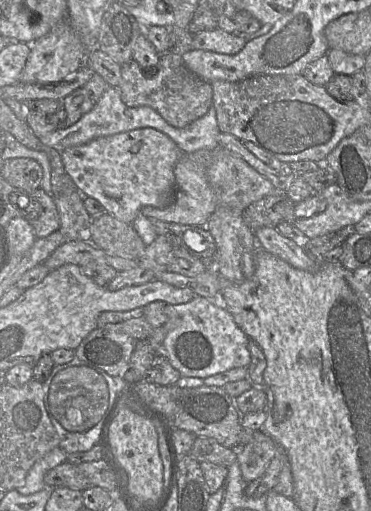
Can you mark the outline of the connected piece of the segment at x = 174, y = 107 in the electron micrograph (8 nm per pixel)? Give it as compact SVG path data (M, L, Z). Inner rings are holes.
M173 53L160 54L158 71L152 76L146 75L133 58L121 66L119 91L122 101L130 108L151 107L175 128L185 128L203 117L212 105L212 84L191 72L185 66L182 56Z

